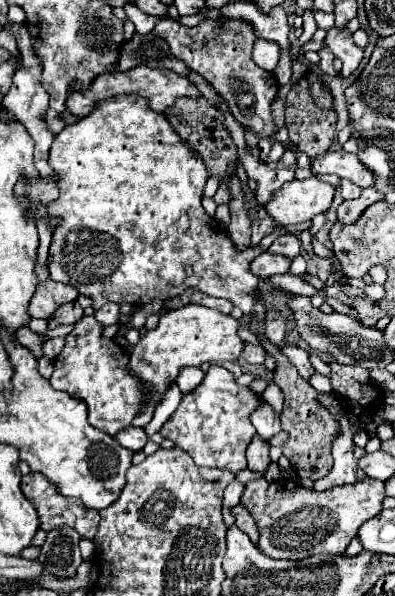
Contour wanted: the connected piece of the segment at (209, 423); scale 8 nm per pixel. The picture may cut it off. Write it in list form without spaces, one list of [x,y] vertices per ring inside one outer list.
[[[210,366],[202,384],[188,396],[182,396],[180,406],[164,424],[164,438],[170,438],[176,448],[190,454],[194,464],[206,468],[228,468],[240,472],[246,468],[246,448],[256,434],[248,420],[260,396],[246,386],[238,386],[234,376],[222,366]]]

